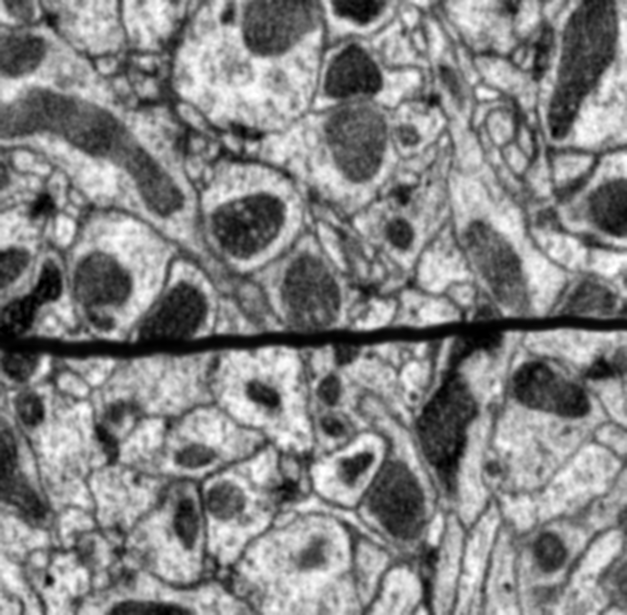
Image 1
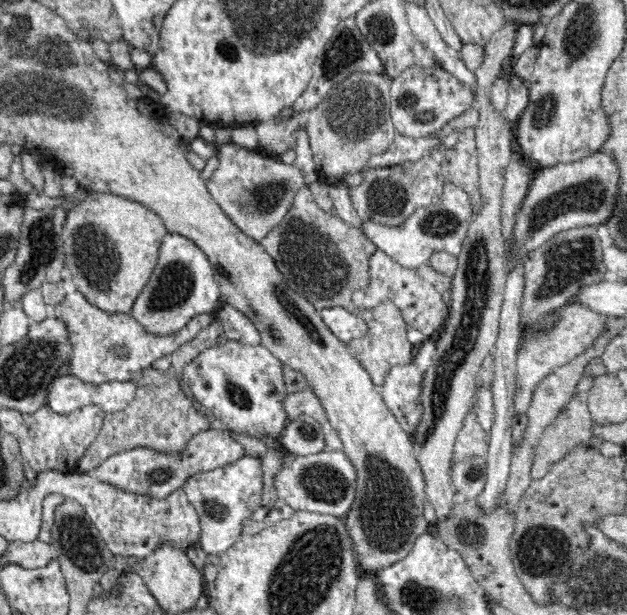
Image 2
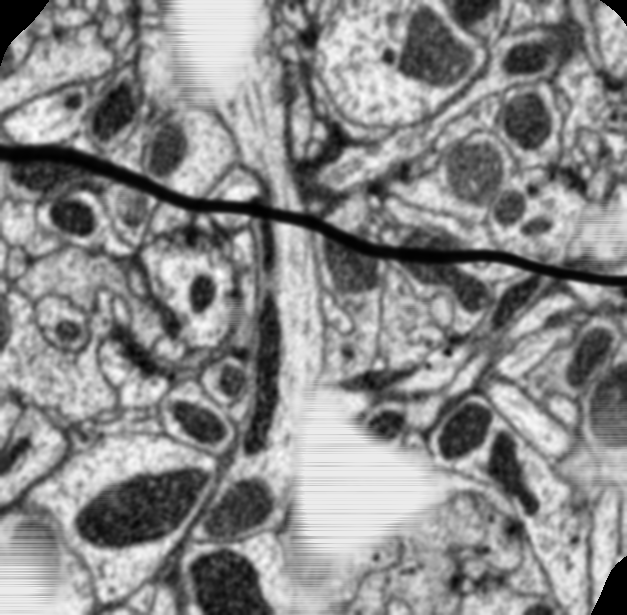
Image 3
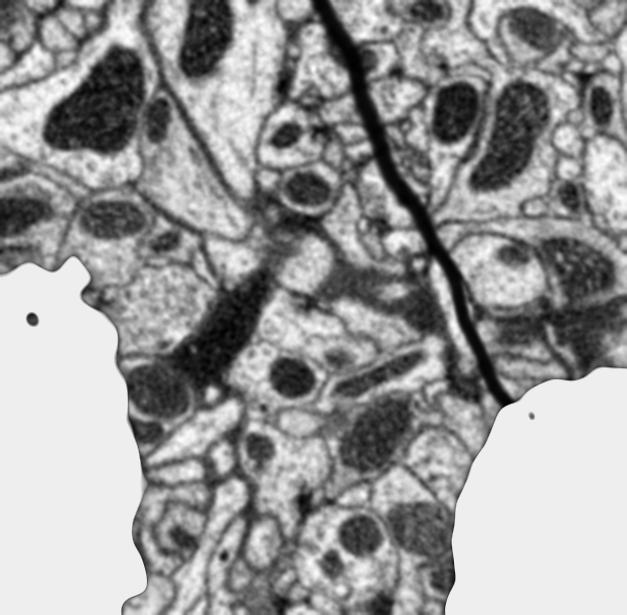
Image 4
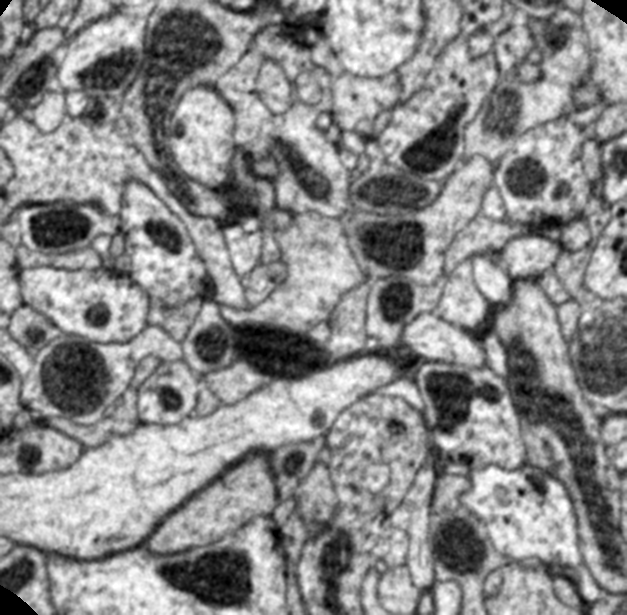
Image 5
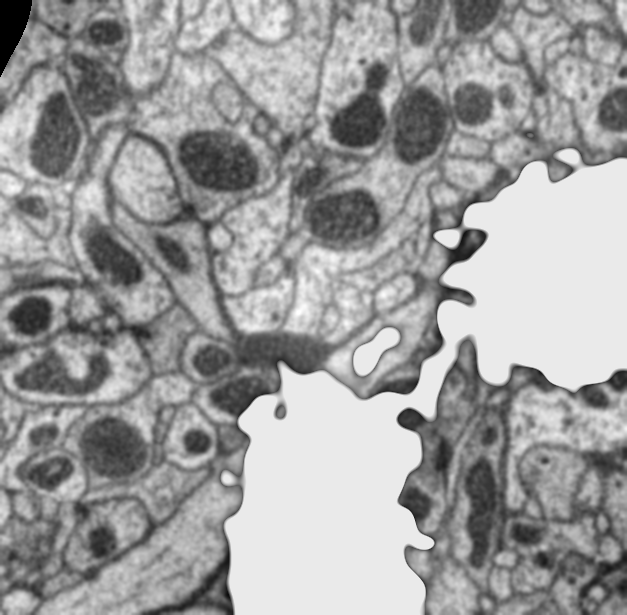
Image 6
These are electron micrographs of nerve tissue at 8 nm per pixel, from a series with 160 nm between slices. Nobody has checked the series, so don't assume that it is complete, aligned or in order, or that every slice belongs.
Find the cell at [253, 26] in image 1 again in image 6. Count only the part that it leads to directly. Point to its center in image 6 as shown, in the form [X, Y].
[262, 7]

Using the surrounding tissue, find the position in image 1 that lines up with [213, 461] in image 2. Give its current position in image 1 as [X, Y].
[213, 444]

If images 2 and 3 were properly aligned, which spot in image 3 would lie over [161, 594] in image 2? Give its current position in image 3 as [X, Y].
[24, 445]

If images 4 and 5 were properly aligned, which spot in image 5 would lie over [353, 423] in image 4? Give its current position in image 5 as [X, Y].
[414, 235]

